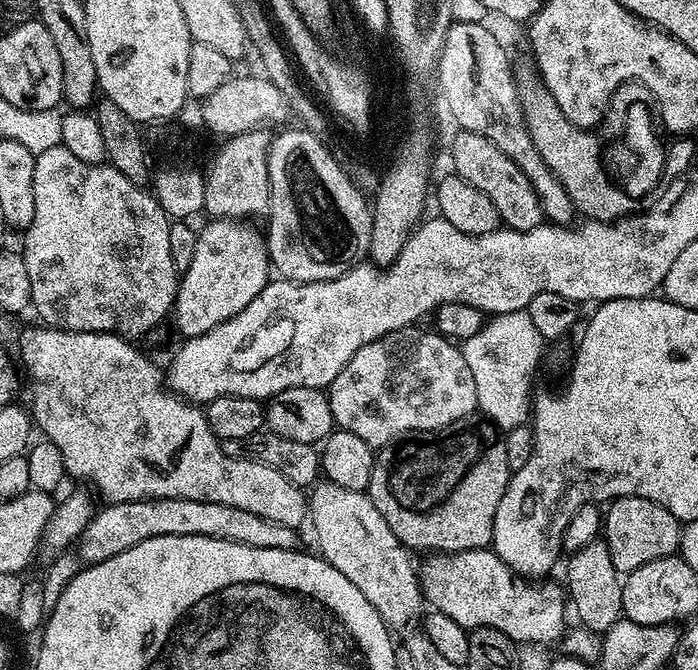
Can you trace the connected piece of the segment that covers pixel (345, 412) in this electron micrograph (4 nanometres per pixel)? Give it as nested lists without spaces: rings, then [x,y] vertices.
[[[409,326],[386,334],[382,338],[378,338],[374,342],[370,342],[366,346],[362,346],[362,350],[358,350],[358,354],[354,354],[354,358],[350,358],[350,362],[346,362],[346,366],[342,366],[342,370],[338,374],[338,378],[334,378],[334,382],[328,385],[326,395],[330,402],[330,410],[335,427],[342,432],[354,434],[357,438],[362,438],[362,442],[366,442],[373,450],[385,448],[388,444],[392,444],[395,440],[402,440],[406,436],[411,436],[413,432],[429,432],[430,430],[438,430],[450,426],[459,420],[469,419],[477,411],[476,395],[474,394],[474,377],[470,374],[470,366],[466,366],[466,358],[463,351],[447,336],[441,336],[435,330],[420,328],[424,326]]]

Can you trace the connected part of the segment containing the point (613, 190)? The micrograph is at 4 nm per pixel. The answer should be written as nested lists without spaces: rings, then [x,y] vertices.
[[[535,75],[521,79],[518,84],[520,93],[520,107],[524,110],[524,121],[528,127],[530,138],[542,154],[542,162],[562,182],[566,194],[570,194],[572,205],[577,213],[583,214],[588,220],[622,220],[629,215],[630,199],[624,188],[619,183],[612,184],[612,176],[604,169],[604,160],[600,157],[600,151],[604,144],[592,130],[585,130],[574,126],[558,110],[558,102],[545,90]]]

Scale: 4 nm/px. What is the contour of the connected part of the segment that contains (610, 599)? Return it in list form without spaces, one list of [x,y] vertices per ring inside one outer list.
[[[602,538],[591,540],[582,550],[571,553],[568,559],[568,584],[566,596],[570,601],[570,608],[576,611],[581,625],[588,631],[597,634],[607,634],[610,626],[614,626],[622,619],[621,573],[616,571],[614,562],[610,559],[610,550]]]

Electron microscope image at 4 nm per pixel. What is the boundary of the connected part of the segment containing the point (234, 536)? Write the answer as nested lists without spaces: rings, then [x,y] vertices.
[[[179,496],[107,504],[101,509],[93,515],[78,541],[85,565],[106,562],[106,558],[114,558],[114,554],[122,554],[122,550],[130,550],[130,546],[146,542],[146,538],[163,536],[205,536],[262,550],[293,550],[297,547],[297,529],[258,518],[258,514],[238,510],[238,506],[222,506],[222,502],[194,502]]]

